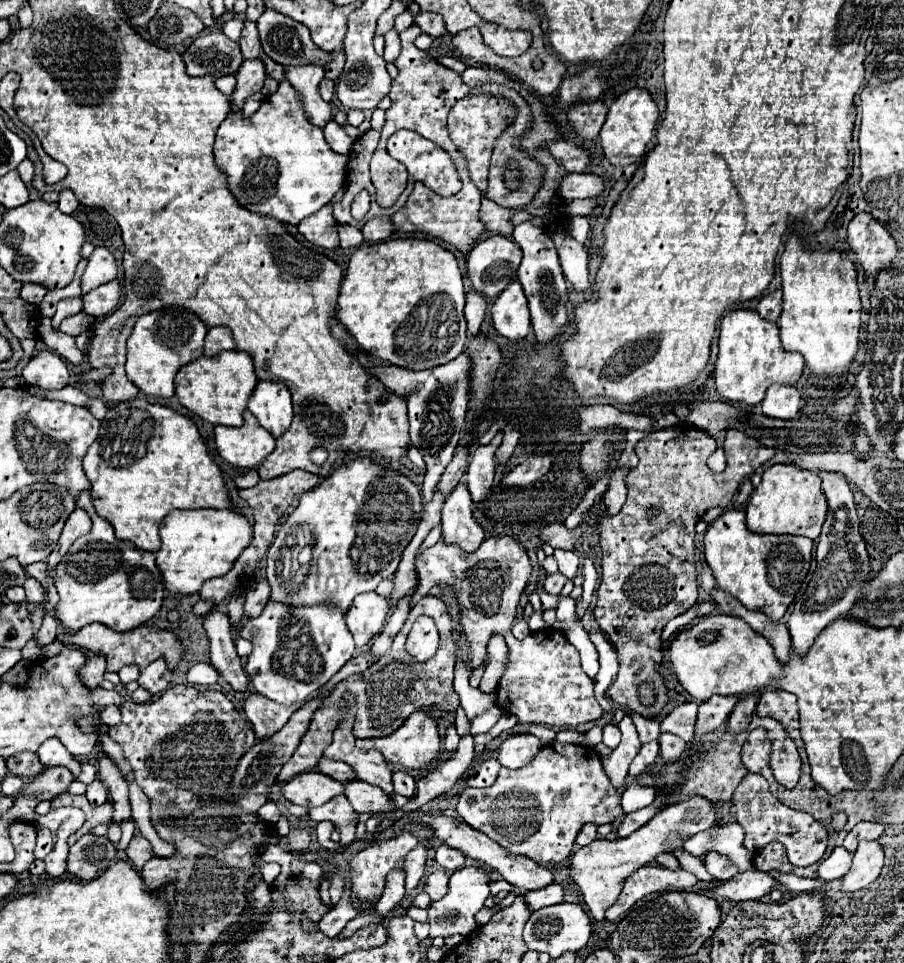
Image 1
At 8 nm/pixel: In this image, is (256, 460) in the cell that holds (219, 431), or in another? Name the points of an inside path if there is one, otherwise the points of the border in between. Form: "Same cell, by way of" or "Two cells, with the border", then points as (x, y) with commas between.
Same cell, by way of (249, 453), (253, 461)

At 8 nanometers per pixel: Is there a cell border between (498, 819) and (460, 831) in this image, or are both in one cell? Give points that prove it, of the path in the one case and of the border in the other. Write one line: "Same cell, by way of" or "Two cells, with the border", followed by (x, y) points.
Two cells, with the border (462, 821), (469, 824), (472, 828), (482, 831), (486, 836), (494, 840), (495, 843), (506, 848), (506, 850), (518, 854)

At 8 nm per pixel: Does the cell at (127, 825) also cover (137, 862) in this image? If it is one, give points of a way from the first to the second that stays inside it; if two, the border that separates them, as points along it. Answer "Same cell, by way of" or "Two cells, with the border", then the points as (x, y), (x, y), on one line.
Two cells, with the border (123, 853), (126, 851), (126, 848), (128, 847), (130, 840), (134, 837), (134, 834), (138, 832)

